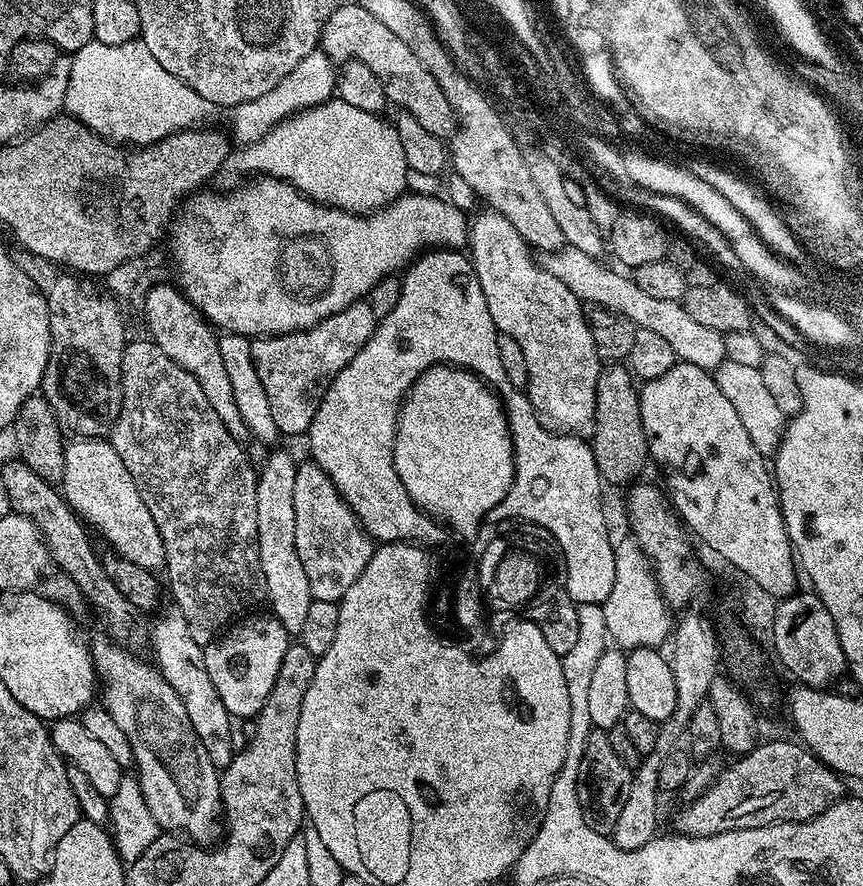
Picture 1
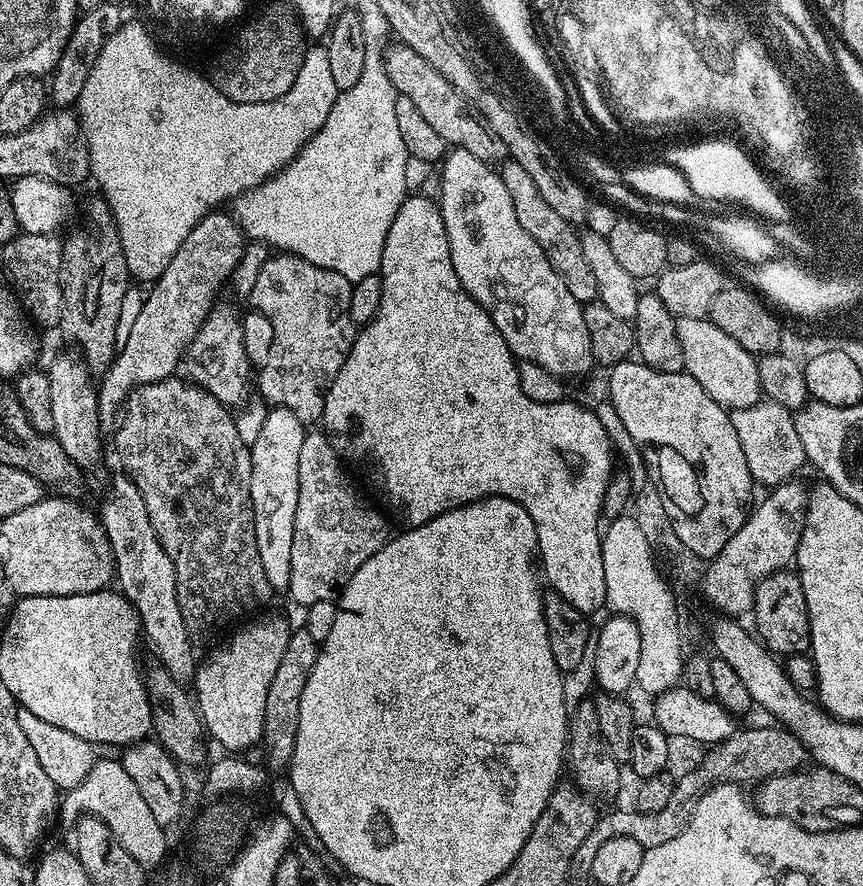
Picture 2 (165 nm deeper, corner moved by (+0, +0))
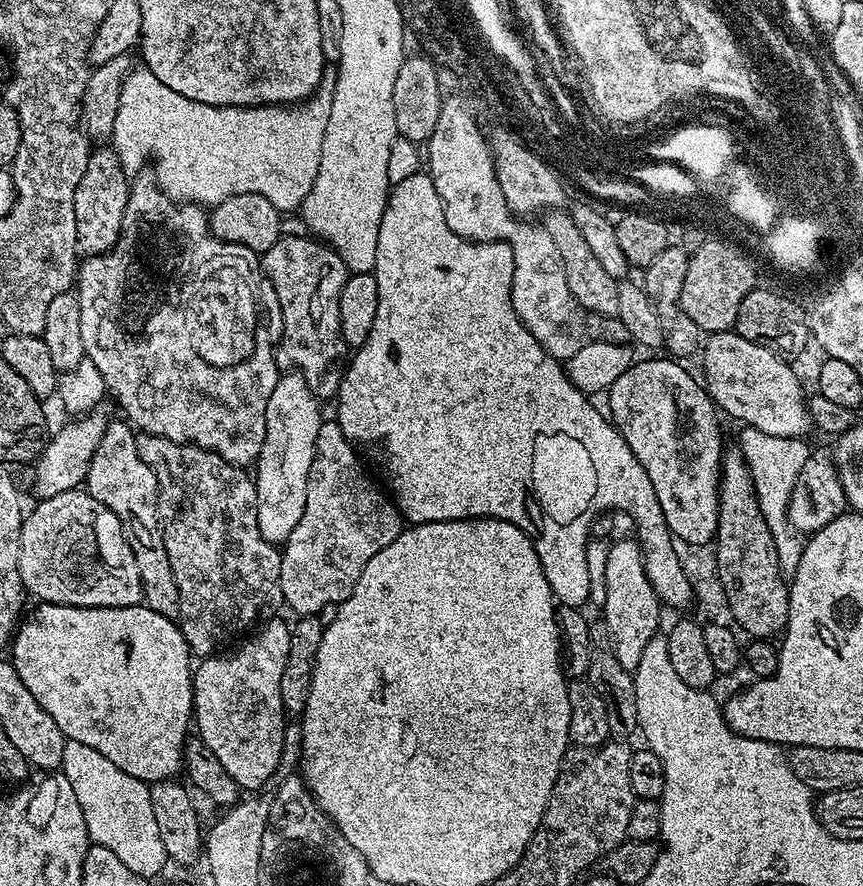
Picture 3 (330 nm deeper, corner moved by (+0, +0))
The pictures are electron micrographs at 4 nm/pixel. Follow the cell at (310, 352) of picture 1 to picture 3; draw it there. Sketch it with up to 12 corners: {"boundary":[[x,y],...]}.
{"boundary":[[281,235],[262,271],[280,303],[276,366],[327,402],[344,379],[327,243]]}

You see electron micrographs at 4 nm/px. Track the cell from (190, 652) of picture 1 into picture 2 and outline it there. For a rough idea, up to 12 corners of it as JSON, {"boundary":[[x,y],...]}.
{"boundary":[[126,474],[98,509],[159,667],[195,681],[174,562]]}

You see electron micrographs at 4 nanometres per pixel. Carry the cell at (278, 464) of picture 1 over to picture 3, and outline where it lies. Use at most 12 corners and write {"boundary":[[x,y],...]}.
{"boundary":[[295,370],[266,402],[258,530],[284,545],[302,510],[321,401]]}

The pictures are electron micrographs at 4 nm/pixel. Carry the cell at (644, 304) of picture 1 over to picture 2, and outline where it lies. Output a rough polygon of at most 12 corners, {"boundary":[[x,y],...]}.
{"boundary":[[679,318],[684,371],[726,409],[762,398],[760,364],[711,319]]}

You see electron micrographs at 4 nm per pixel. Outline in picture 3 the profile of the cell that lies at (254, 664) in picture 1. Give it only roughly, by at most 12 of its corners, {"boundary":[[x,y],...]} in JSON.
{"boundary":[[287,623],[203,657],[195,731],[241,790],[280,766]]}

